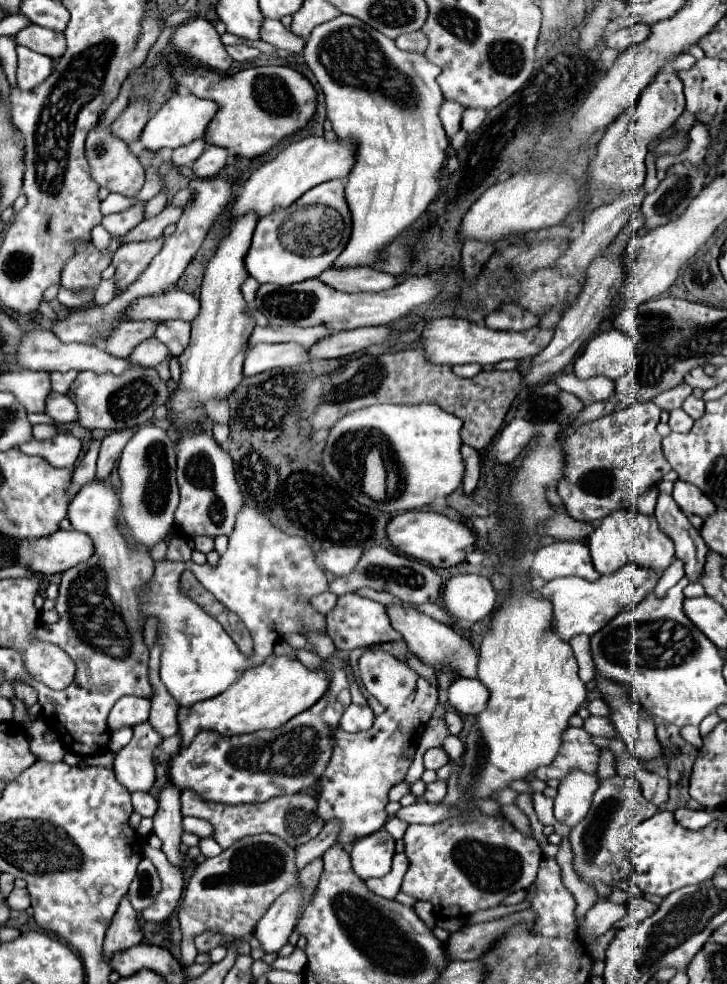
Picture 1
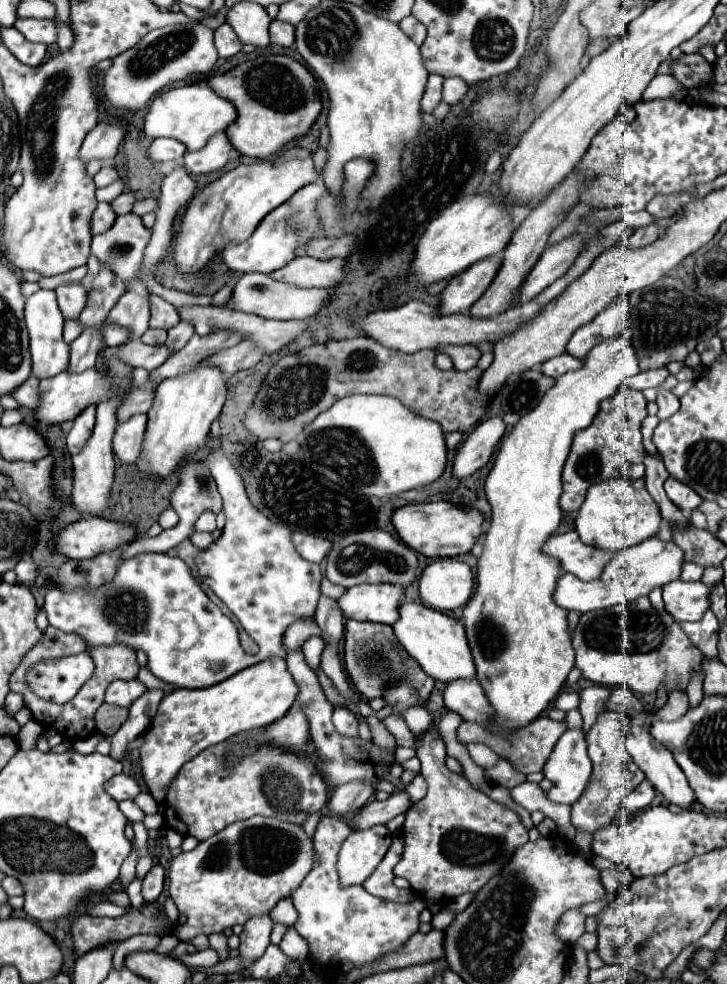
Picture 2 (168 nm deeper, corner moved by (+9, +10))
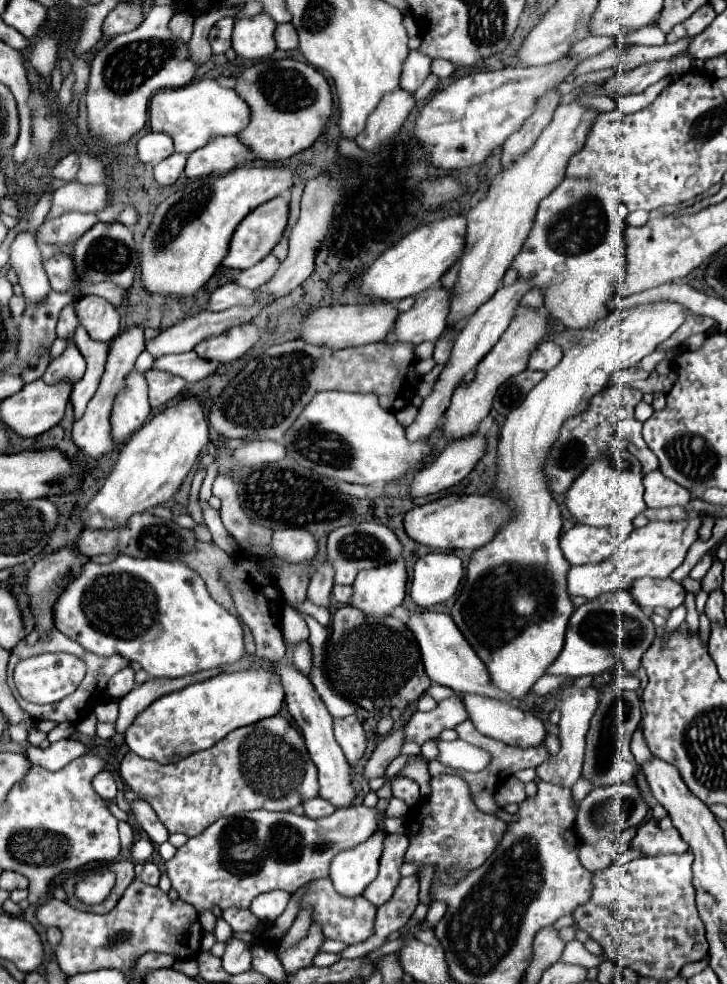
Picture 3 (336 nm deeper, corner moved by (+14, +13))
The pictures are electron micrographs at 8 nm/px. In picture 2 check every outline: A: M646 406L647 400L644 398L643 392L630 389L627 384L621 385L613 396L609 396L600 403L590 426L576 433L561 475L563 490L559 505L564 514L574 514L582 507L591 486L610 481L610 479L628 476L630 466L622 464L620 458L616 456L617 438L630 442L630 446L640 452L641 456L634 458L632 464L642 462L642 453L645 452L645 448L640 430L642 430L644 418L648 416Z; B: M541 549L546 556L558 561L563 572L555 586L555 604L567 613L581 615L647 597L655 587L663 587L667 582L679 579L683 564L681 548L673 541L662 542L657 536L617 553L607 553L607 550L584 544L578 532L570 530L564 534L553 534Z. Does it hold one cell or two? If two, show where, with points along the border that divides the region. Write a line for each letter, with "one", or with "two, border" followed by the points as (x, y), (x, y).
A: one
B: two, border (615, 553), (603, 567), (601, 573), (589, 581), (580, 579), (574, 573), (563, 573)

